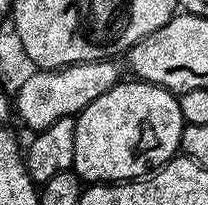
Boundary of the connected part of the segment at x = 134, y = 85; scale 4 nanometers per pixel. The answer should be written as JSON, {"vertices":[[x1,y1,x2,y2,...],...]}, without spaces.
{"vertices":[[121,80,110,92,98,96,75,115,74,164,72,170,88,184,115,184,139,180,149,172,161,167,174,157,180,149,180,137,186,125,182,116,180,99,173,91,139,80]]}

